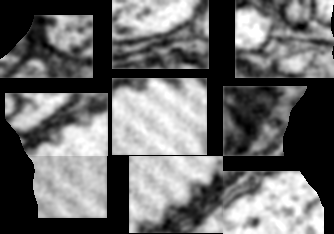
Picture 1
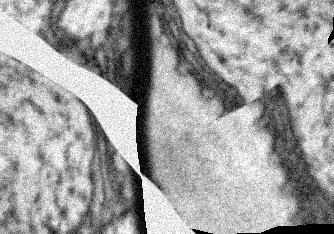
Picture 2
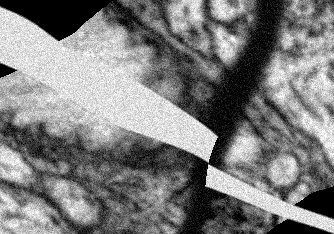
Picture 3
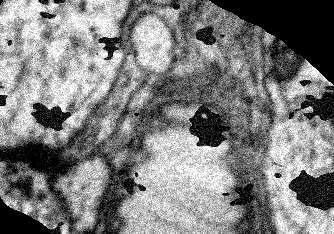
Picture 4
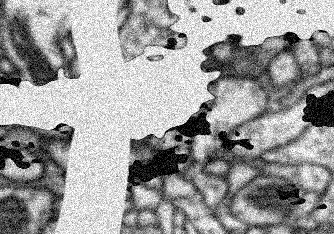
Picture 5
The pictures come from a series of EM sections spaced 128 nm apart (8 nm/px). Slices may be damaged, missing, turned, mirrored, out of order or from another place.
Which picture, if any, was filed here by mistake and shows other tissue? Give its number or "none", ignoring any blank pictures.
5

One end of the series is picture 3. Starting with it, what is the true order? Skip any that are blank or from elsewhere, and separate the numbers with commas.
3, 4, 1, 2

